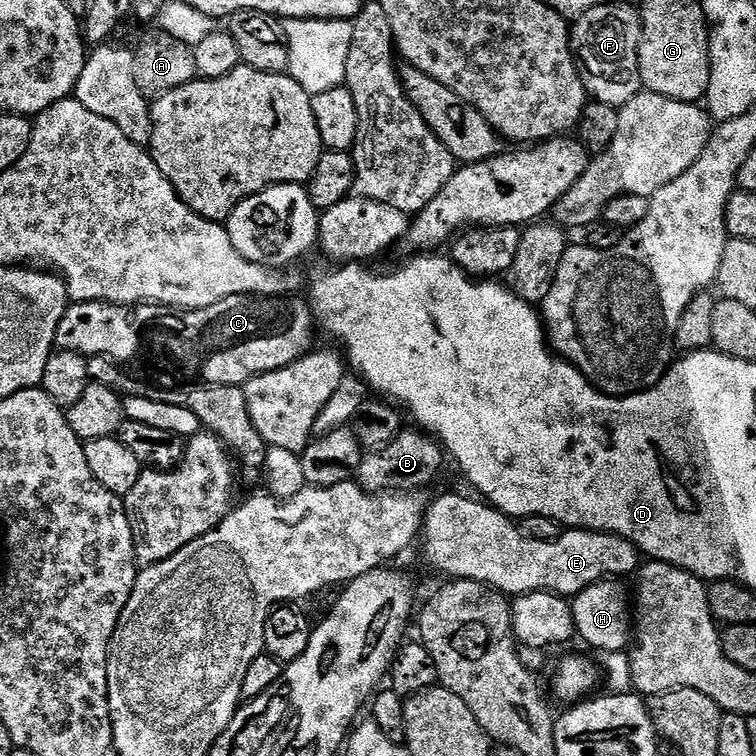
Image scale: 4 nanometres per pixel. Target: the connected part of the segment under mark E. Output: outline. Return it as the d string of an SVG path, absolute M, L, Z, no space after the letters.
M440 496L435 501L429 503L427 512L424 513L424 527L422 529L422 544L424 540L424 560L436 572L441 572L444 578L453 580L473 580L474 582L486 584L491 588L509 597L525 596L528 592L554 592L558 596L565 598L575 598L580 592L586 590L587 587L594 586L600 581L607 581L609 578L622 578L620 576L628 576L637 571L642 564L642 554L631 544L626 538L615 536L613 532L589 532L586 528L574 528L571 530L561 531L560 536L556 540L535 540L524 533L523 527L513 517L505 516L503 512L499 512L497 508L493 508L487 502L481 502L479 499L467 500L464 496Z

